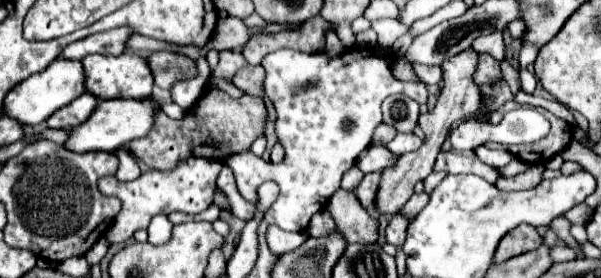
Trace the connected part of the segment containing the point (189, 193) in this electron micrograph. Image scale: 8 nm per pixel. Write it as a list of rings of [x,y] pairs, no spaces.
[[[192,158],[188,162],[180,162],[172,172],[160,172],[150,170],[144,172],[138,180],[132,182],[120,182],[118,178],[100,178],[98,190],[106,196],[116,196],[122,202],[120,214],[114,218],[106,238],[110,244],[120,244],[132,238],[132,234],[140,228],[148,228],[150,220],[158,214],[170,214],[170,212],[186,212],[186,214],[198,214],[206,210],[212,204],[212,192],[216,188],[216,178],[220,174],[222,162],[218,160],[206,160],[206,158]]]

